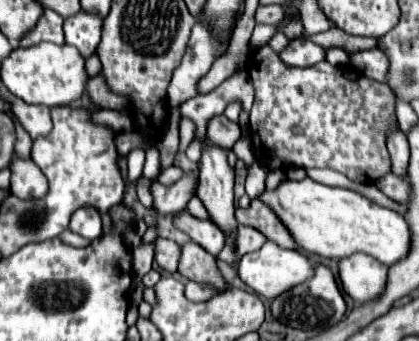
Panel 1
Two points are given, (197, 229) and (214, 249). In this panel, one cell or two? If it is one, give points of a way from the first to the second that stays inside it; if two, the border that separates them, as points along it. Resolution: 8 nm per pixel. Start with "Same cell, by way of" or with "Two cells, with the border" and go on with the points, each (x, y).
Same cell, by way of (207, 237)

